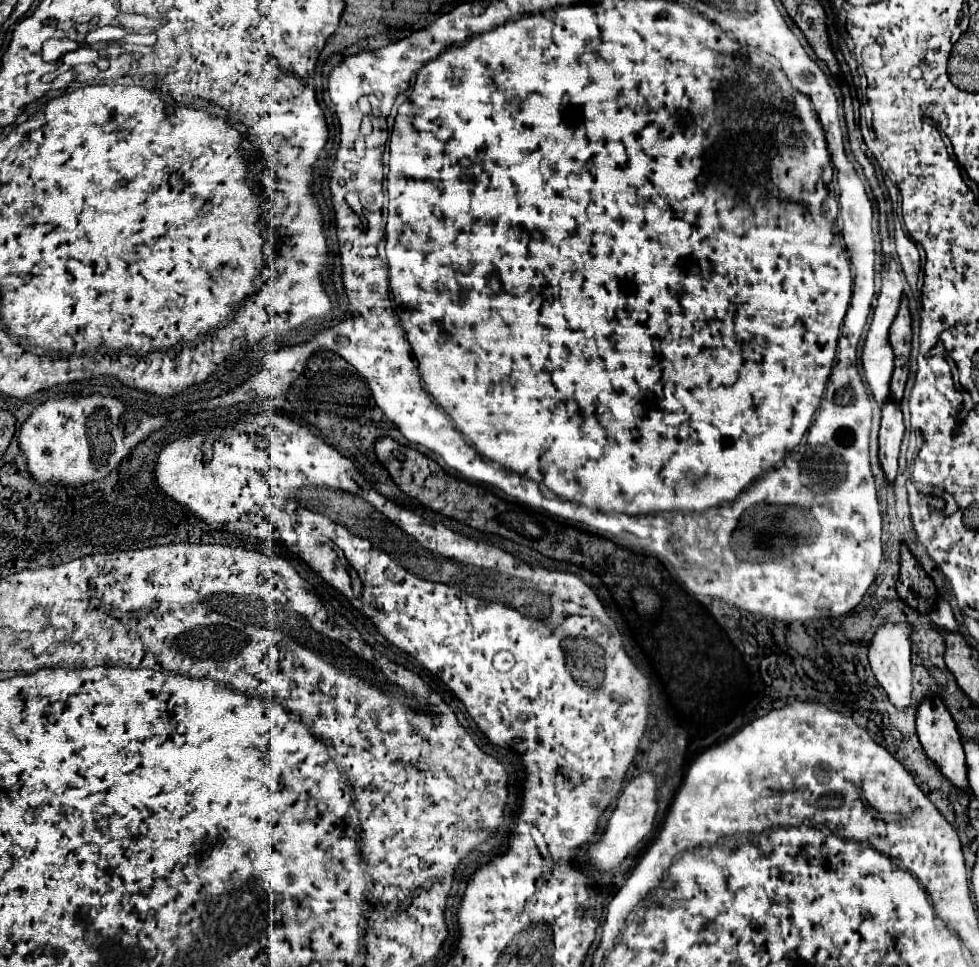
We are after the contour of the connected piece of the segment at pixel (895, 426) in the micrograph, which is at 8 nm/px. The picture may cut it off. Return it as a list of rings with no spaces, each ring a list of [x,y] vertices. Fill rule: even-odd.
[[[889,397],[889,403],[881,407],[881,429],[879,429],[879,461],[889,481],[893,481],[897,475],[897,457],[903,431],[905,431],[903,413],[899,405],[893,403],[893,399]]]

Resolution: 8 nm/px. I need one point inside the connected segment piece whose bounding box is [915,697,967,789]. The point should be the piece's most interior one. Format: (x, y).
(937, 732)

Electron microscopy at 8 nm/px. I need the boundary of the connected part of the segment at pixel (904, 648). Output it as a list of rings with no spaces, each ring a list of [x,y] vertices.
[[[885,623],[881,625],[869,643],[869,663],[879,681],[887,691],[891,703],[905,709],[911,701],[911,623]]]

